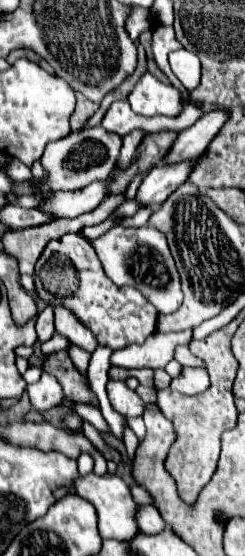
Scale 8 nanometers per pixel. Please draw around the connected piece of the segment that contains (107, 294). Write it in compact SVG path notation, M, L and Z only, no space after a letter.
M69 233L59 239L53 239L47 243L45 251L36 262L34 271L35 289L39 299L69 309L97 339L101 347L109 349L121 349L127 343L143 343L153 331L157 323L157 309L135 289L135 287L119 287L115 285L103 271L101 261L93 249L93 245L81 237L79 233Z

